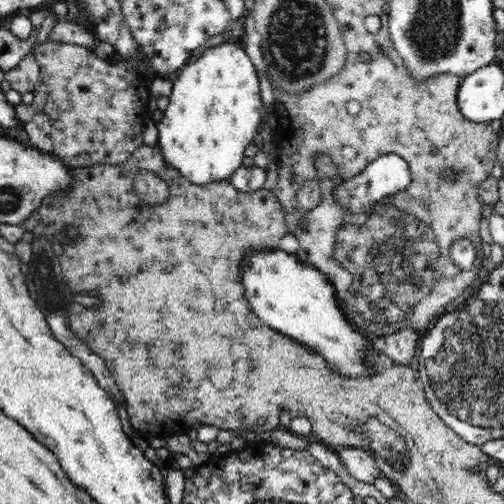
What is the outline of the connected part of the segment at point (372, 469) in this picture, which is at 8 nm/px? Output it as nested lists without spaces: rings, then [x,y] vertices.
[[[338,448],[336,453],[337,461],[346,467],[352,478],[366,484],[374,484],[376,478],[382,477],[374,457],[361,448]]]

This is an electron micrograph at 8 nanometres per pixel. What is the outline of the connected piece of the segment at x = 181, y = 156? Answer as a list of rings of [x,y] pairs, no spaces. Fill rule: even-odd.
[[[220,44],[203,50],[200,57],[179,70],[173,80],[169,104],[163,110],[163,118],[157,122],[158,141],[165,161],[192,183],[208,184],[230,178],[242,164],[244,150],[252,143],[262,122],[260,82],[256,68],[246,52],[236,44]]]

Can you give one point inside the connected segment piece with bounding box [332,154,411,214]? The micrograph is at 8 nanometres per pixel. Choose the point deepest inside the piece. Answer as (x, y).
(388, 174)

